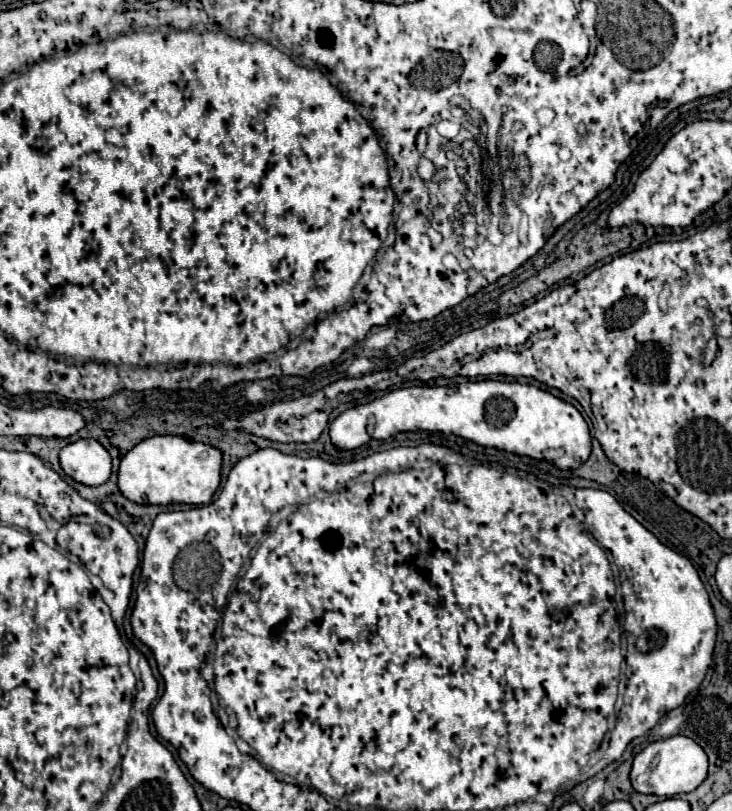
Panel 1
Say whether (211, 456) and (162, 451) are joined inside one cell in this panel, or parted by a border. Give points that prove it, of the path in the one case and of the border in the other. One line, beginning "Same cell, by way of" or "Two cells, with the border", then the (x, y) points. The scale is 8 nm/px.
Same cell, by way of (179, 463)

